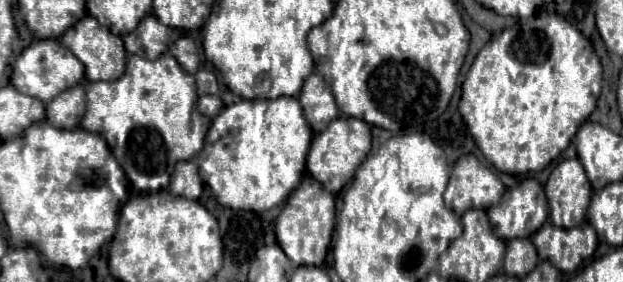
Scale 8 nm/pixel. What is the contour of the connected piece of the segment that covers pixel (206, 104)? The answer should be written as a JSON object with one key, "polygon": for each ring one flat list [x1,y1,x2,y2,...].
{"polygon":[[201,96,199,104,197,104,197,108,201,110,201,114,205,114,209,118,215,118,219,114,221,106,223,106,223,102,221,102,219,96]]}

